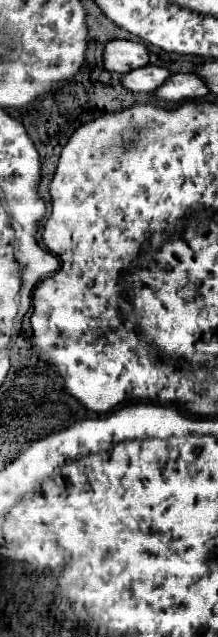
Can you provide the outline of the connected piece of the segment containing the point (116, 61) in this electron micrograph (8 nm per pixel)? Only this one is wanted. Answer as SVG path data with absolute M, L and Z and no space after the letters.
M112 39L104 47L104 67L116 73L128 73L132 69L148 65L148 49L138 41Z

